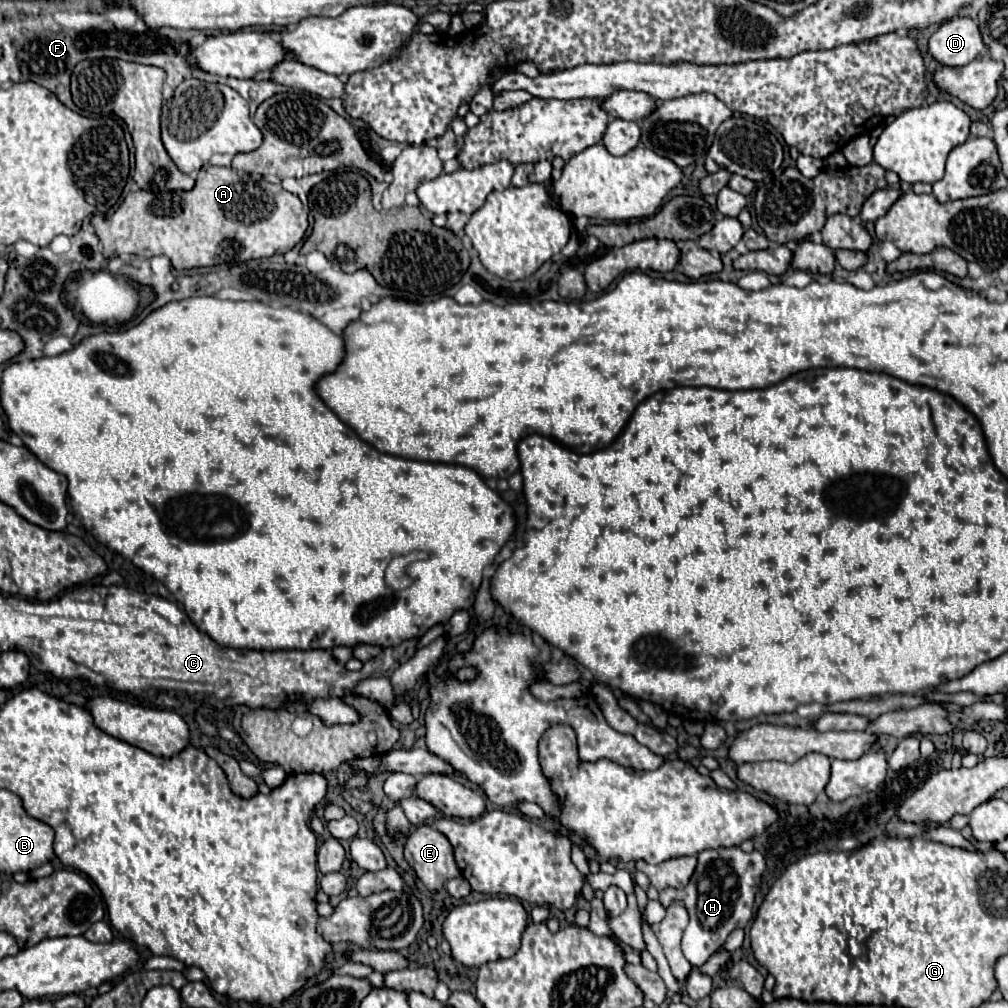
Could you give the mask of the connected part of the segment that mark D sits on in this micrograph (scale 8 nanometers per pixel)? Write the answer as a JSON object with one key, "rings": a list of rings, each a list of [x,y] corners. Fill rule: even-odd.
{"rings":[[[962,16],[946,20],[928,40],[928,54],[942,66],[966,66],[986,52],[978,26]]]}

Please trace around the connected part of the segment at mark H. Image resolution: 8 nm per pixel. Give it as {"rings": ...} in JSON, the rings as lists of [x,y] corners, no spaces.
{"rings":[[[738,846],[732,848],[716,848],[700,852],[700,866],[684,888],[664,888],[660,892],[660,902],[666,906],[668,902],[680,900],[686,904],[690,922],[686,928],[686,938],[682,942],[682,950],[686,960],[692,966],[702,966],[708,958],[722,950],[728,934],[736,928],[744,928],[752,918],[754,894],[760,886],[762,872],[766,868],[766,860],[758,850],[742,852]]]}

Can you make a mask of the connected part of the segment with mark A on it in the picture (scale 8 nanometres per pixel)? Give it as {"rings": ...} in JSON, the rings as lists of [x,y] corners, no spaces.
{"rings":[[[206,164],[200,172],[198,172],[198,178],[196,178],[196,186],[188,192],[184,190],[178,190],[178,192],[164,192],[164,194],[152,194],[152,192],[144,192],[144,190],[136,190],[136,192],[130,192],[124,202],[120,204],[120,208],[110,214],[110,216],[94,216],[92,218],[92,226],[104,246],[104,256],[106,258],[112,258],[112,256],[122,256],[122,254],[138,254],[142,258],[152,258],[152,256],[168,256],[172,266],[176,270],[190,270],[190,268],[200,268],[200,266],[216,266],[216,264],[238,264],[238,262],[246,262],[246,260],[252,260],[252,258],[268,258],[268,256],[274,256],[274,254],[286,254],[288,250],[292,250],[306,234],[308,230],[308,218],[302,210],[302,202],[296,194],[290,194],[286,192],[280,184],[270,184],[270,182],[254,182],[252,178],[242,178],[236,170],[232,168],[224,168],[224,166],[210,166]]]}

